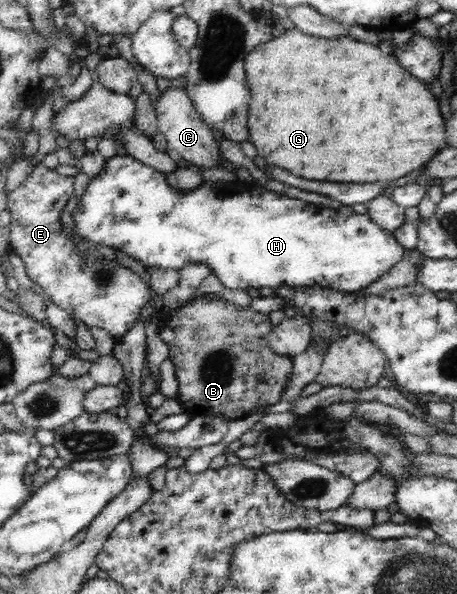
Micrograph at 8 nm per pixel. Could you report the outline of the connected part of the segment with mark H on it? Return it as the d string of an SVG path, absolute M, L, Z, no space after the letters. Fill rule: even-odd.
M114 155L106 159L103 168L99 174L94 176L86 187L86 190L81 194L81 200L72 214L73 222L75 222L74 234L67 234L72 239L73 244L79 245L79 249L83 253L91 253L96 251L97 246L107 246L116 250L121 250L123 254L131 256L133 260L138 260L144 268L162 268L163 270L180 270L187 264L206 264L215 276L220 280L225 288L233 288L233 290L247 290L247 288L274 288L275 285L285 285L289 288L303 287L319 287L329 288L349 293L357 293L358 290L369 286L375 282L380 276L389 270L394 264L397 264L404 258L406 248L397 242L393 232L386 231L378 224L372 221L371 216L366 214L351 214L351 212L341 212L341 210L331 210L330 207L315 206L303 200L298 200L292 197L280 195L279 193L261 187L259 182L253 182L250 185L240 184L236 182L222 181L201 181L199 186L187 192L177 191L177 189L169 185L167 177L163 171L157 170L149 165L143 164L140 160L133 158L131 155ZM227 187L232 187L231 192L227 192Z

